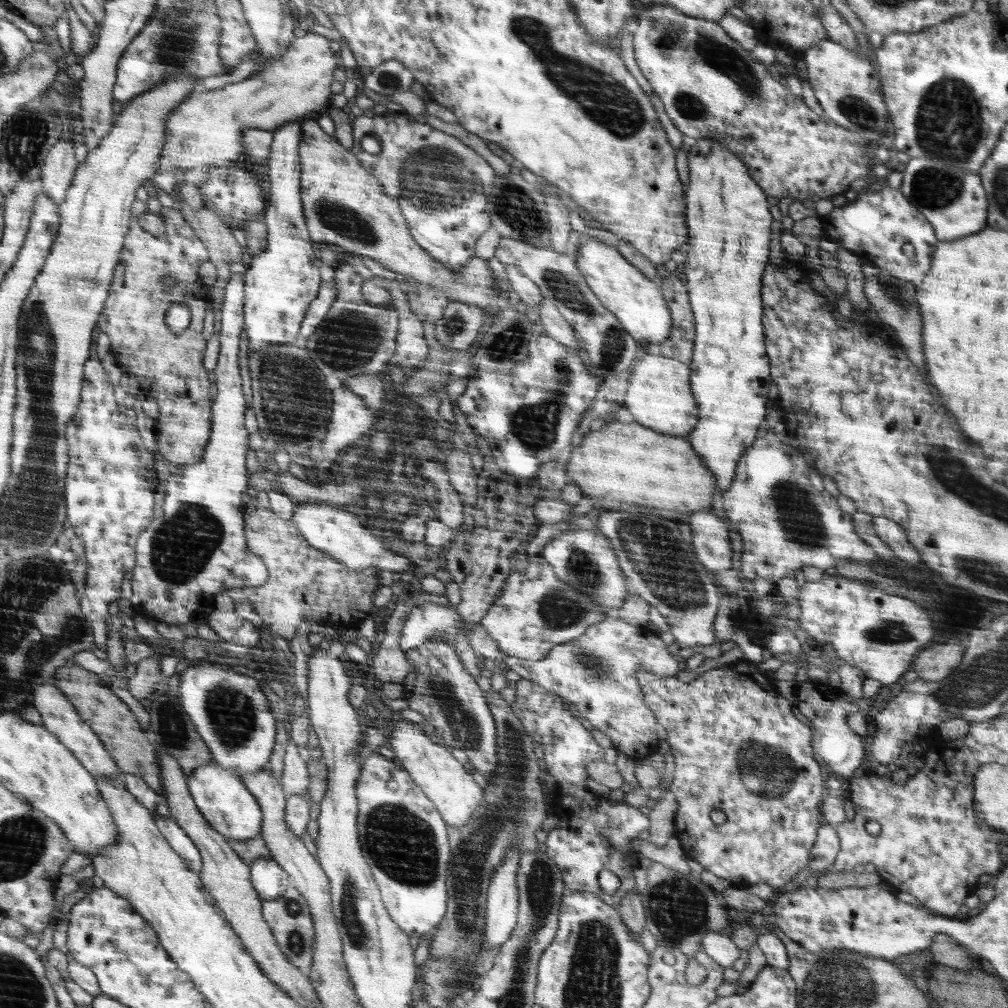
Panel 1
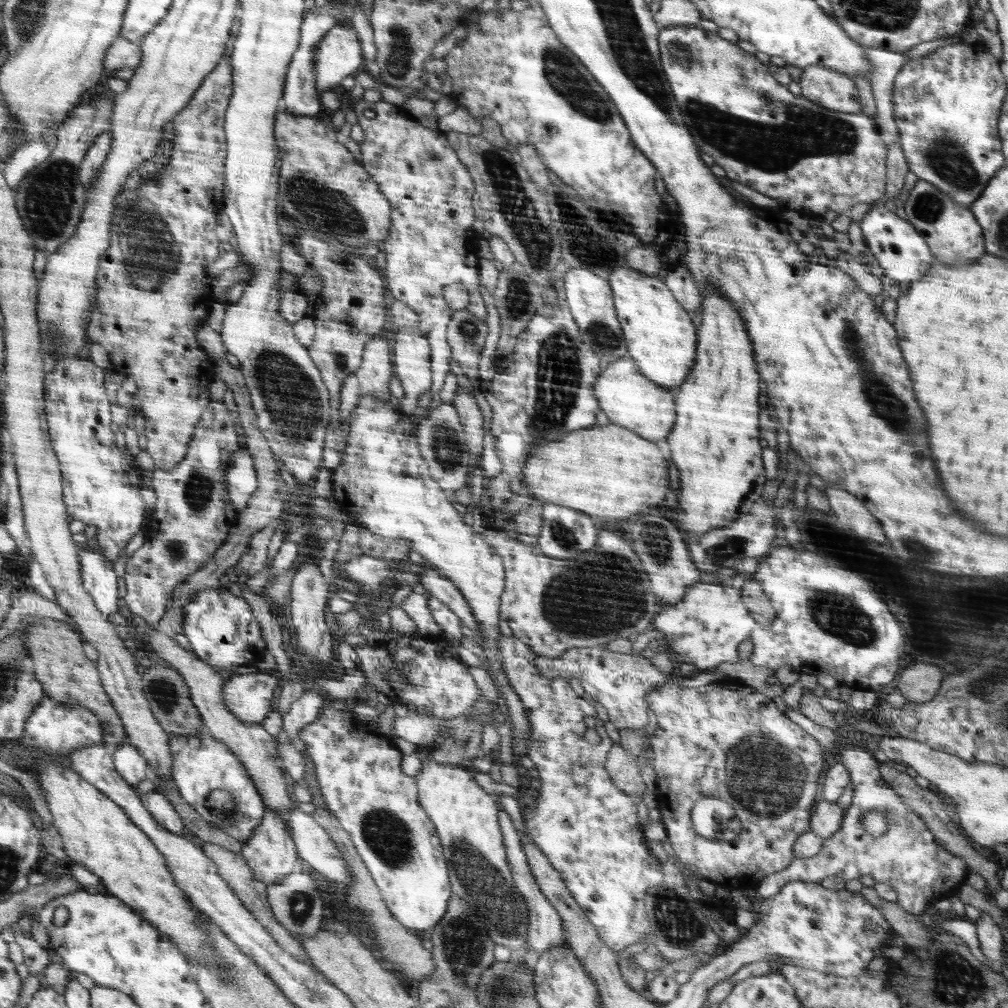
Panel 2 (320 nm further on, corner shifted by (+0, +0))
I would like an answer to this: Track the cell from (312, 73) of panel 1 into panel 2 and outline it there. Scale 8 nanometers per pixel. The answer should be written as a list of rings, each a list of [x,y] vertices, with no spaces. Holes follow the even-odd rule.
[[[352,26],[332,27],[315,51],[316,88],[322,94],[335,90],[348,74],[354,74],[362,64],[362,48]]]

